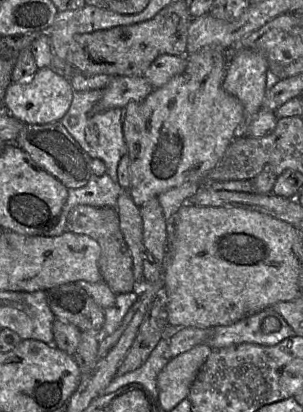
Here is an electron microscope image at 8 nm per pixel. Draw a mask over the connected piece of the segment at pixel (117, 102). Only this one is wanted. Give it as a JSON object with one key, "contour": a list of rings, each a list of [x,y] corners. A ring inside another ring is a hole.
{"contour":[[[114,76],[104,87],[104,95],[94,111],[124,107],[133,100],[140,100],[154,90],[144,76]]]}

